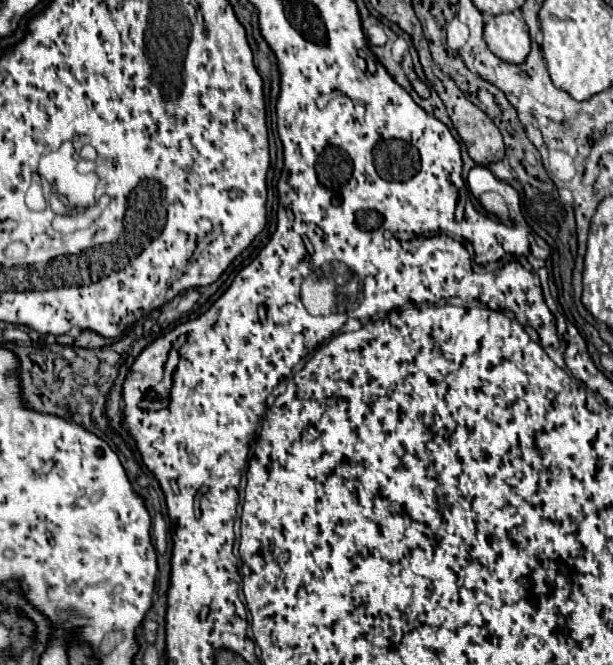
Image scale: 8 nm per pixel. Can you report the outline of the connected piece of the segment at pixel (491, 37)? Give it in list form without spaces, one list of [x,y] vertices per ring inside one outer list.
[[[514,13],[490,17],[484,25],[484,41],[496,57],[508,63],[522,63],[530,53],[528,29]]]

